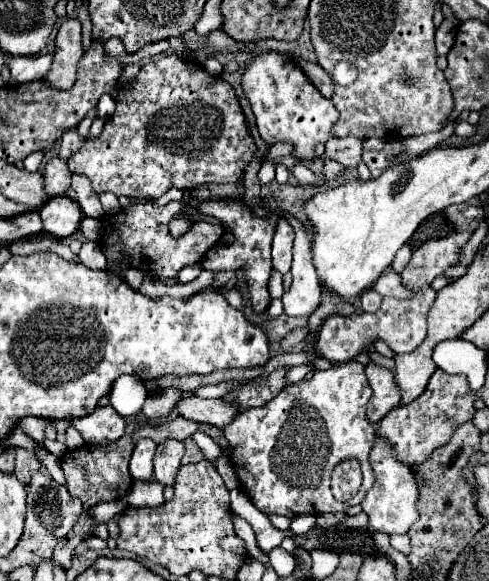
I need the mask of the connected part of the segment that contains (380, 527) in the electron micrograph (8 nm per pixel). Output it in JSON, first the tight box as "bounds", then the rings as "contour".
{"bounds":[362,438,418,534],"contour":[[[376,438],[376,444],[370,452],[370,464],[376,474],[376,484],[370,488],[362,502],[362,510],[370,516],[370,526],[376,532],[384,534],[408,534],[410,526],[416,522],[418,512],[416,512],[416,500],[418,500],[418,486],[414,480],[414,474],[410,466],[396,462],[390,450],[390,444],[386,440]]]}

